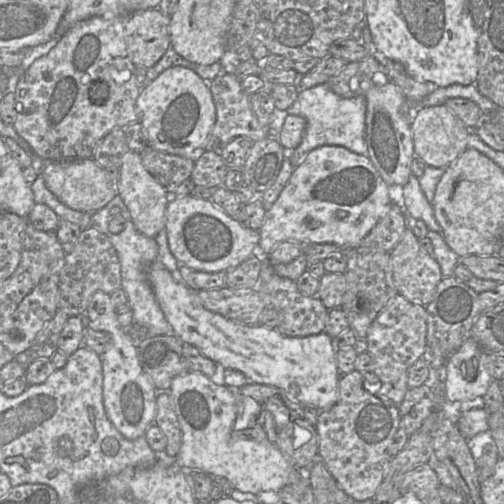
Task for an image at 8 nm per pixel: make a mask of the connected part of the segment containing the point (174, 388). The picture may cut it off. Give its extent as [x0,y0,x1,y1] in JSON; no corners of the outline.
[168,373,293,493]

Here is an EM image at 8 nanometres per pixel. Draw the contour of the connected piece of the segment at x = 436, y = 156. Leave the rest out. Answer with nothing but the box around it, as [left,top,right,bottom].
[412,104,468,167]

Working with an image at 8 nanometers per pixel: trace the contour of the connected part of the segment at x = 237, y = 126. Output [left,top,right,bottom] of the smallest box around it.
[205,72,268,153]

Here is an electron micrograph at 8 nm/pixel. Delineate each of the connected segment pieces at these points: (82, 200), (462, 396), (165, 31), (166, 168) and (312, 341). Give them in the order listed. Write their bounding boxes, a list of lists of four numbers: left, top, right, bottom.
[[40,159,118,214],[444,338,492,401],[124,7,171,67],[139,146,194,193],[147,261,341,411]]

